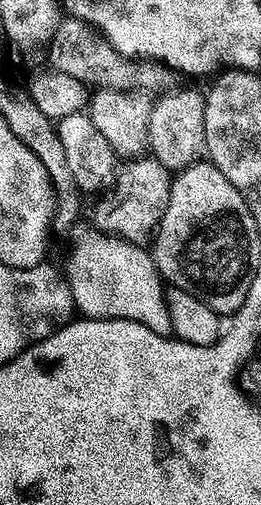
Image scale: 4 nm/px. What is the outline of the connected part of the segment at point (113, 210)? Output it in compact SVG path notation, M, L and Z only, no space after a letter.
M150 155L125 162L118 170L114 186L105 190L96 203L92 219L95 230L111 233L127 243L147 244L155 236L160 218L166 213L170 201L172 175Z

